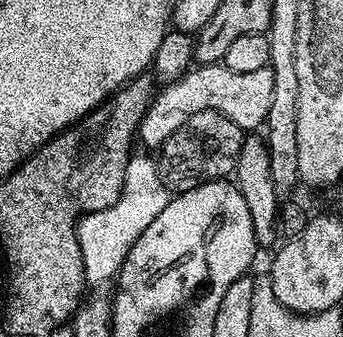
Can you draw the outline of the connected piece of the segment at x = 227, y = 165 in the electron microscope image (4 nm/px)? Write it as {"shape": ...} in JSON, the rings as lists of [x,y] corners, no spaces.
{"shape":[[[212,108],[196,112],[180,129],[172,132],[168,141],[159,149],[159,169],[166,188],[173,193],[185,192],[207,180],[231,177],[245,135],[245,129],[221,112],[215,112]]]}

